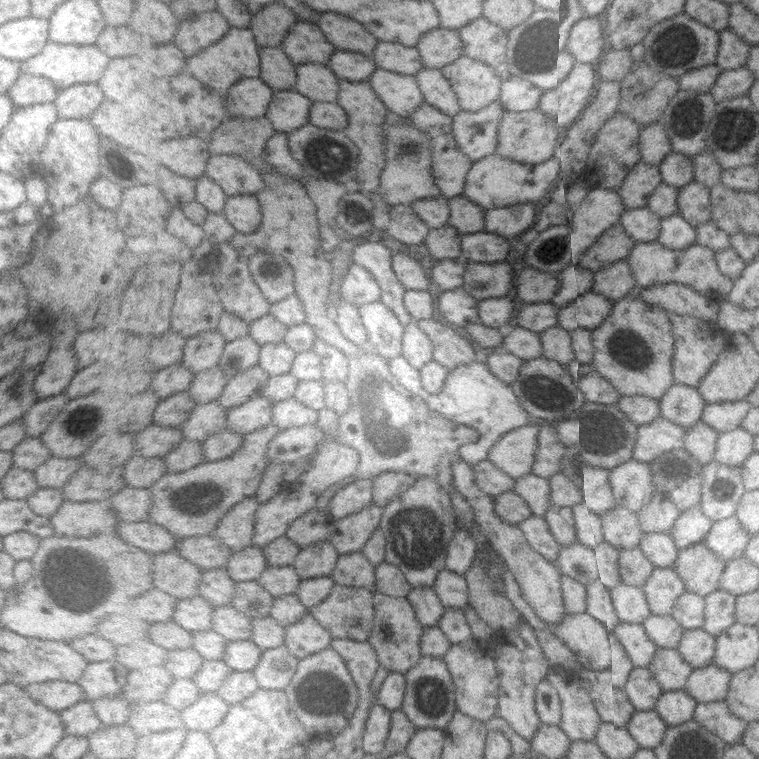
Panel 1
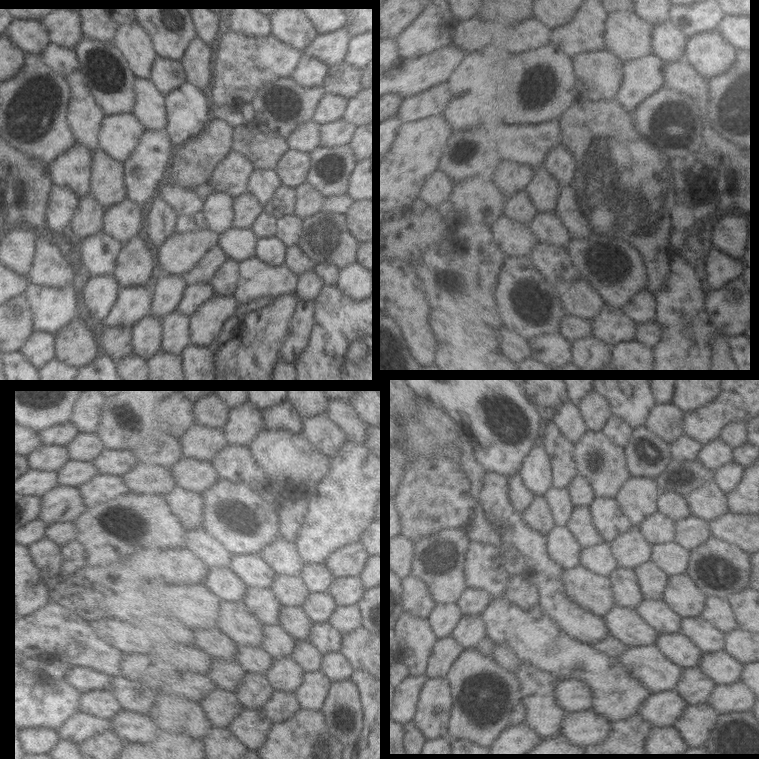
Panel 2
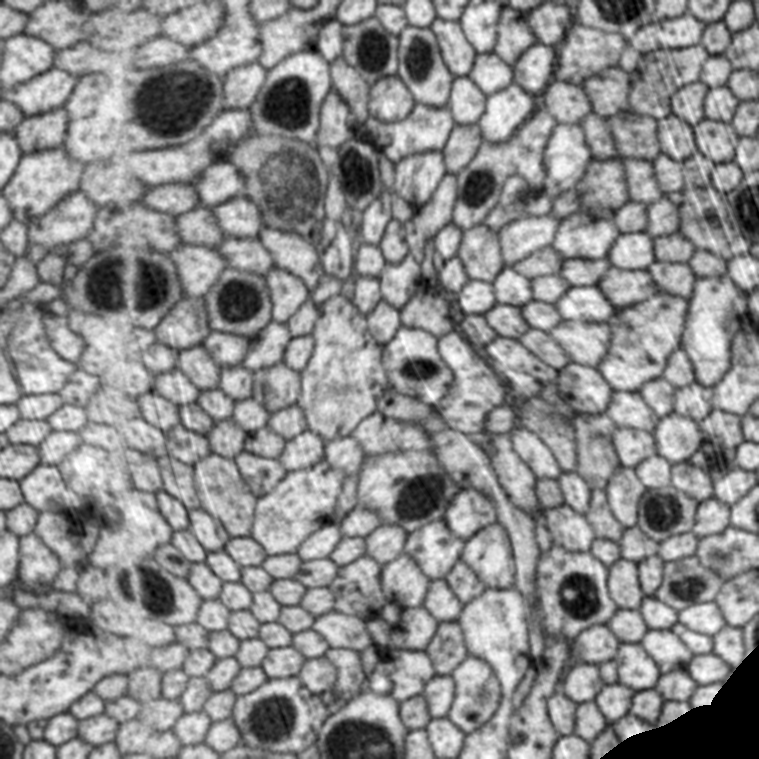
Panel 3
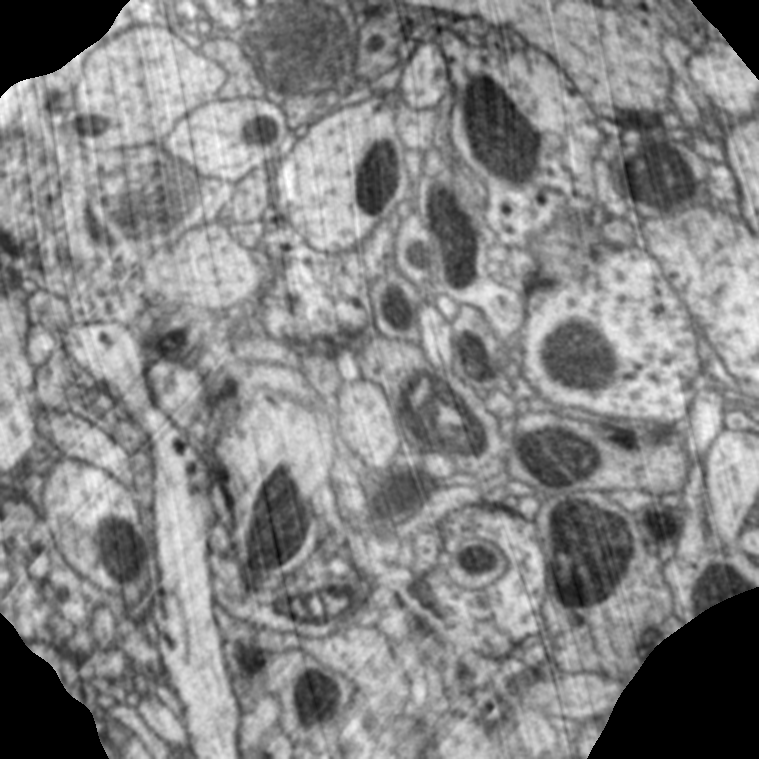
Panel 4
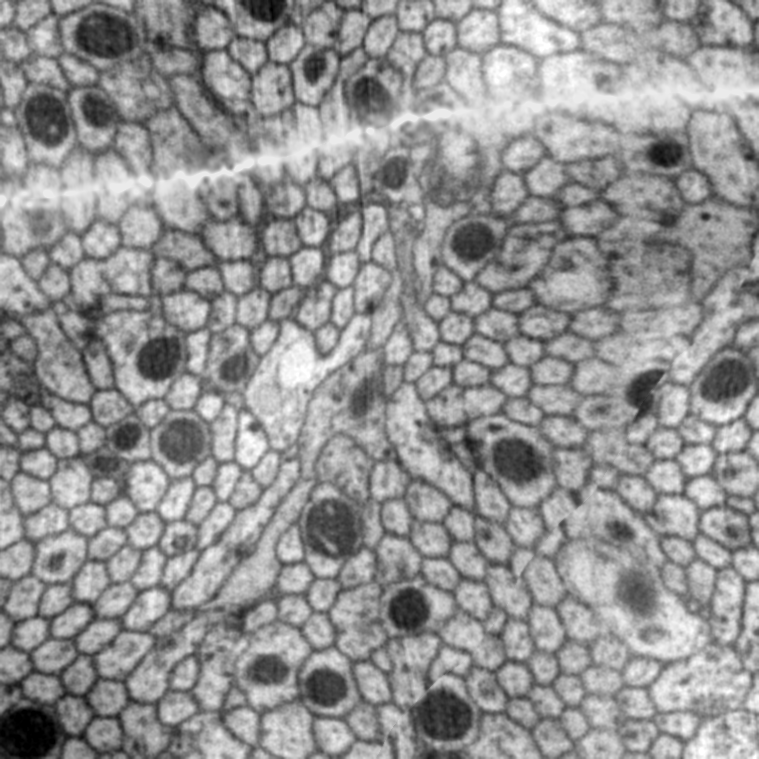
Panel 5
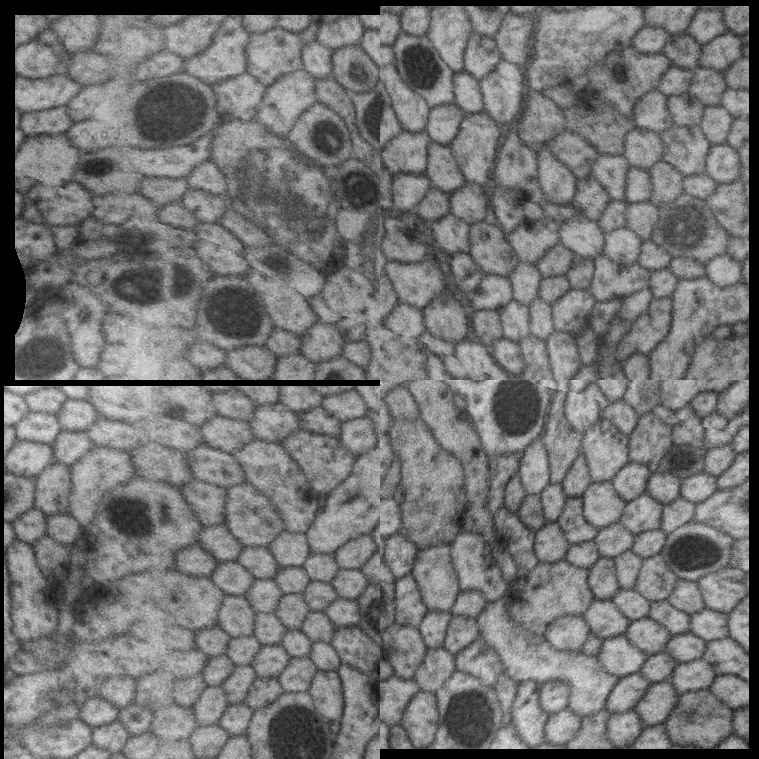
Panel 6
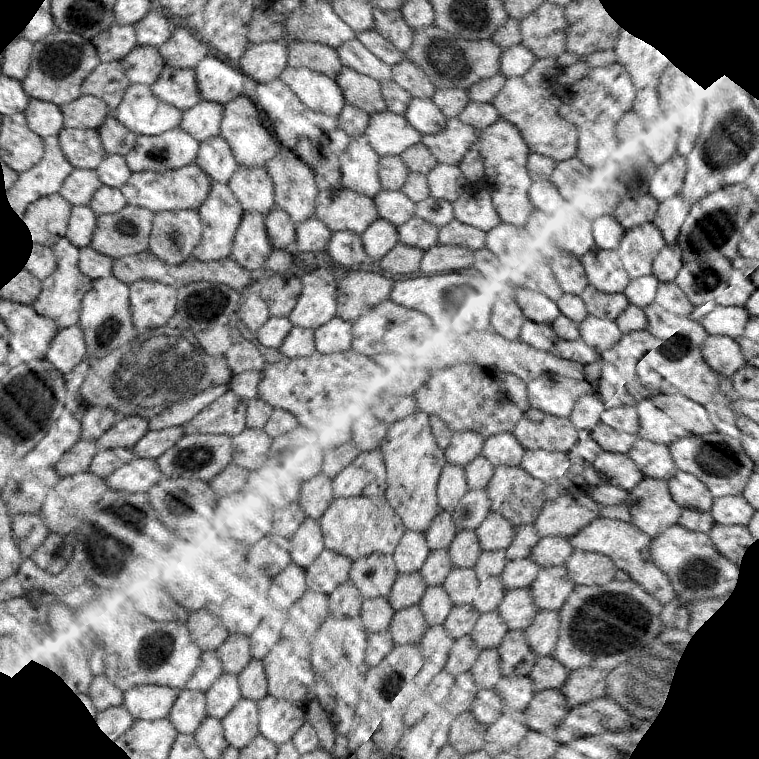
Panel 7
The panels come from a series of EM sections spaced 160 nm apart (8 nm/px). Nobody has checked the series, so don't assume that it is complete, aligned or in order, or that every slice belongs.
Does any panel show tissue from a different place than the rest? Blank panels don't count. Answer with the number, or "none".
4

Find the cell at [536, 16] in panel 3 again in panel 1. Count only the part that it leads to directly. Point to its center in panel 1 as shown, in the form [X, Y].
[586, 38]

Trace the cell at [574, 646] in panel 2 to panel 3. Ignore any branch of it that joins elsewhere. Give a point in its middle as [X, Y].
[616, 701]

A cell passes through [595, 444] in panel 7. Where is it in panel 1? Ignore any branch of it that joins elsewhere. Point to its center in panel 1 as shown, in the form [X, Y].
[390, 579]

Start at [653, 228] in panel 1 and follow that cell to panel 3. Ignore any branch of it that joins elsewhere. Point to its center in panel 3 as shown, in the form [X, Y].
[584, 237]

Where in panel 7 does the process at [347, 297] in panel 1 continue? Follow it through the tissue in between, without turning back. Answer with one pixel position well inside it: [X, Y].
[273, 333]

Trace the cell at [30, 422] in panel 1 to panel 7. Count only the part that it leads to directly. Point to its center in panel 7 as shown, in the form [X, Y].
[206, 630]

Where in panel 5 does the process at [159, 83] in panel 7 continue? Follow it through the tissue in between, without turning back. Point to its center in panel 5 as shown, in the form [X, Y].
[249, 54]

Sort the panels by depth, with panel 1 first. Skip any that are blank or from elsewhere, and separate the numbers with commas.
1, 5, 2, 6, 7, 3

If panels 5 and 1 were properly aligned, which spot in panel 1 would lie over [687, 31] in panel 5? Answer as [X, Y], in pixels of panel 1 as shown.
[106, 38]

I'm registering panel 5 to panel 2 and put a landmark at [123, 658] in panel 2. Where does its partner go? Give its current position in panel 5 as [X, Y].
[644, 698]

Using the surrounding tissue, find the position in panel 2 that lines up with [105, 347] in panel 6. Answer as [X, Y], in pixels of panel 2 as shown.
[438, 346]

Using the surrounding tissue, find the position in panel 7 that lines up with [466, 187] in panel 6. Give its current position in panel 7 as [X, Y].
[281, 185]

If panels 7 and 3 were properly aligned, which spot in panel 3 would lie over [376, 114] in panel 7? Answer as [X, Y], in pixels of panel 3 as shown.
[597, 214]

